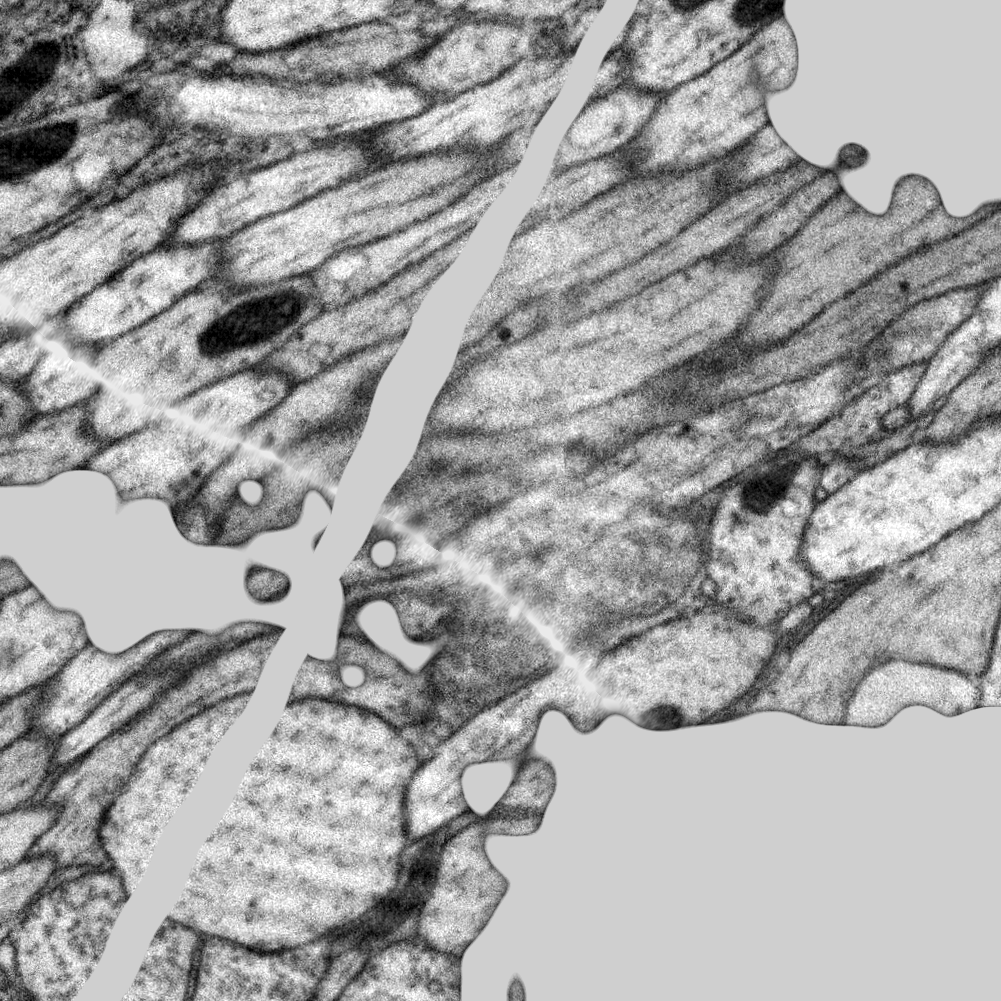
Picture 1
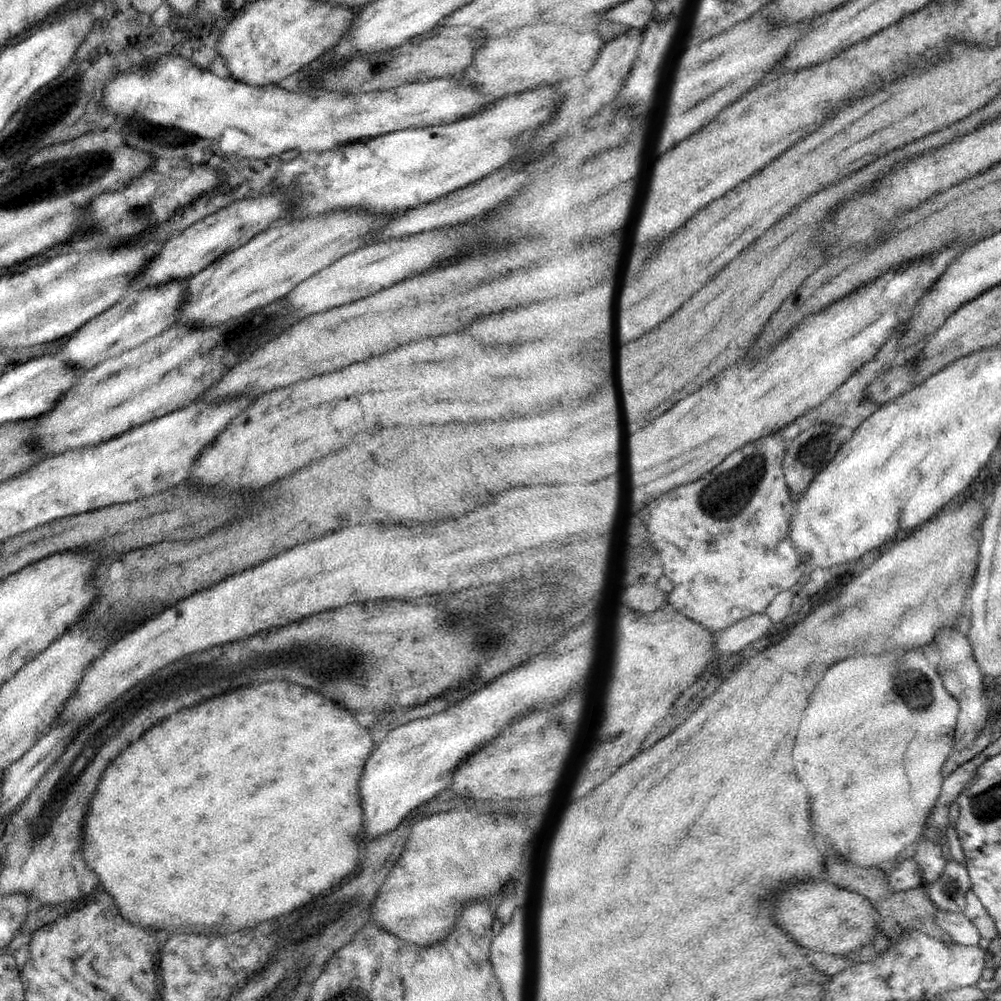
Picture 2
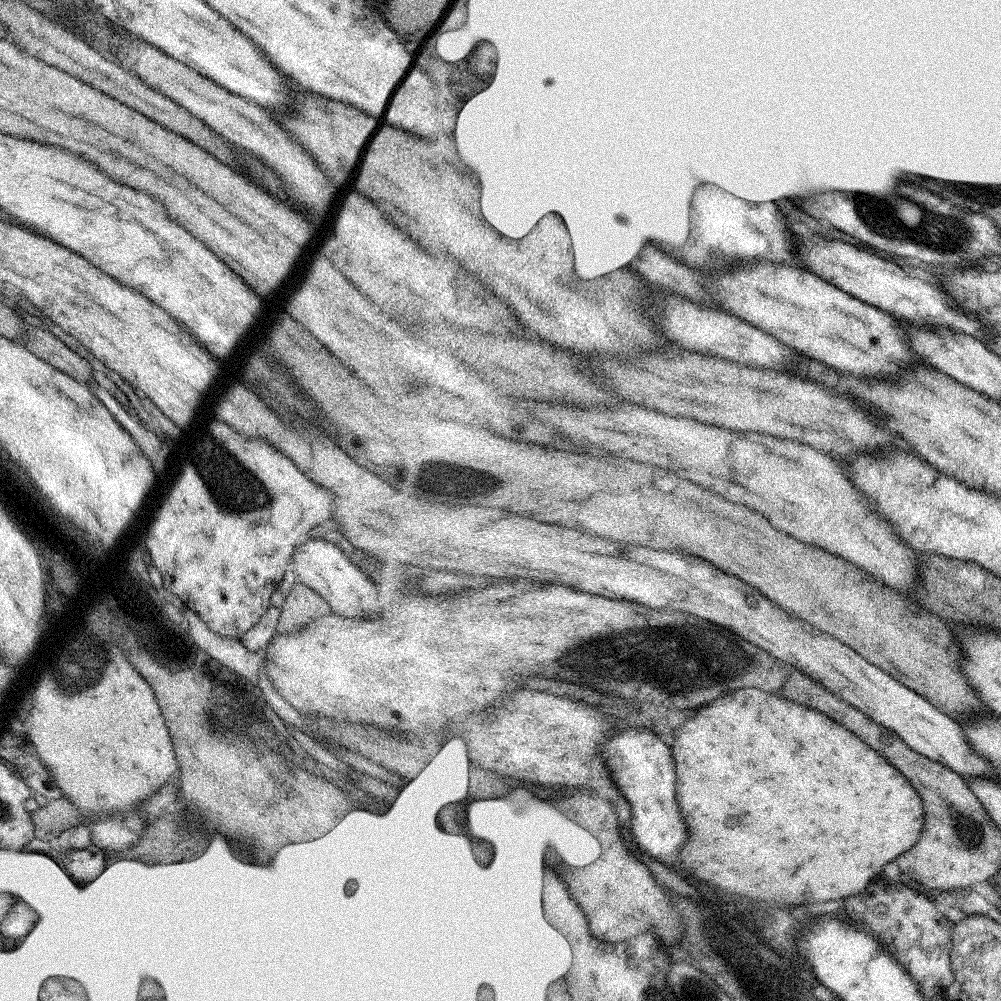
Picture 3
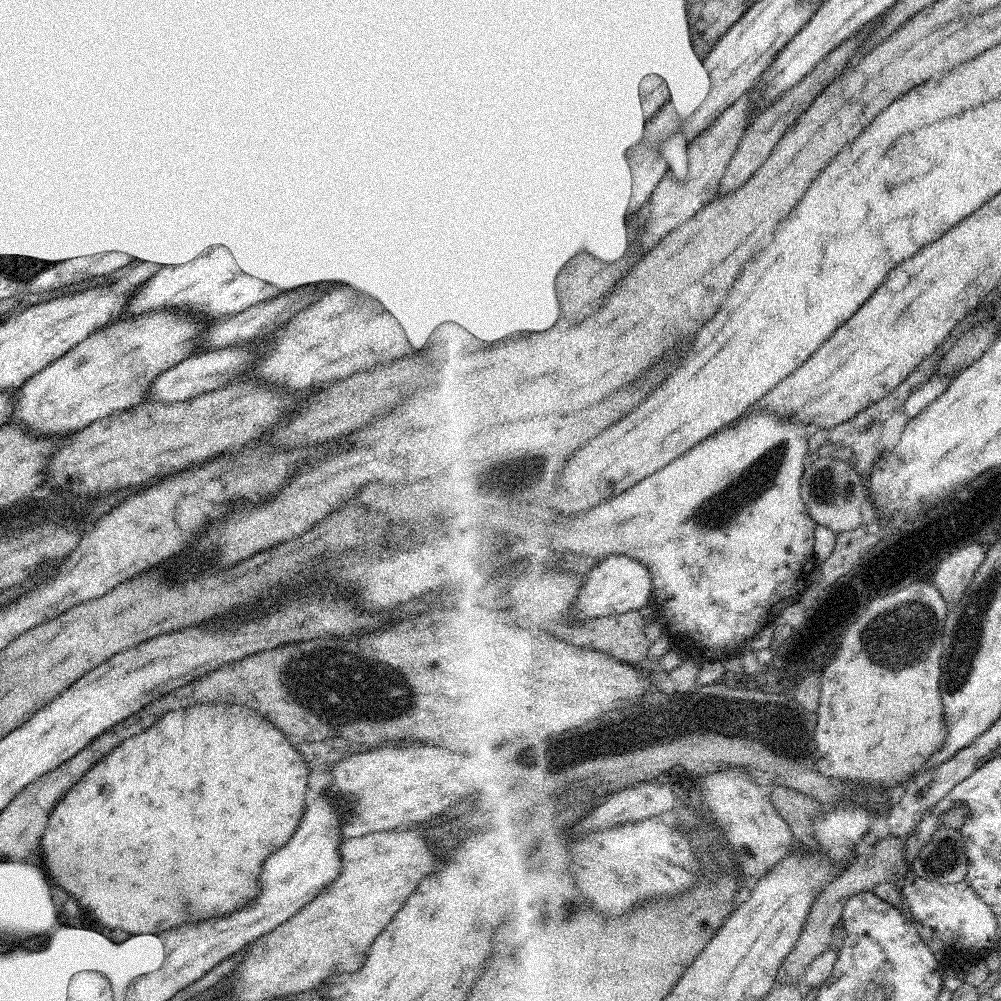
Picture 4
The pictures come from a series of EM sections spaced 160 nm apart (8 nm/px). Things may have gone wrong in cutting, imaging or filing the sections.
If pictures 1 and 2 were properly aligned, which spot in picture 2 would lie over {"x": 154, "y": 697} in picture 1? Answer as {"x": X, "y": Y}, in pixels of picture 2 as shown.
{"x": 143, "y": 690}

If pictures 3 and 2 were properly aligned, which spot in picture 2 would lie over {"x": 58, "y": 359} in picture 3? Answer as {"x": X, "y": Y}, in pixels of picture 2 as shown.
{"x": 923, "y": 364}

